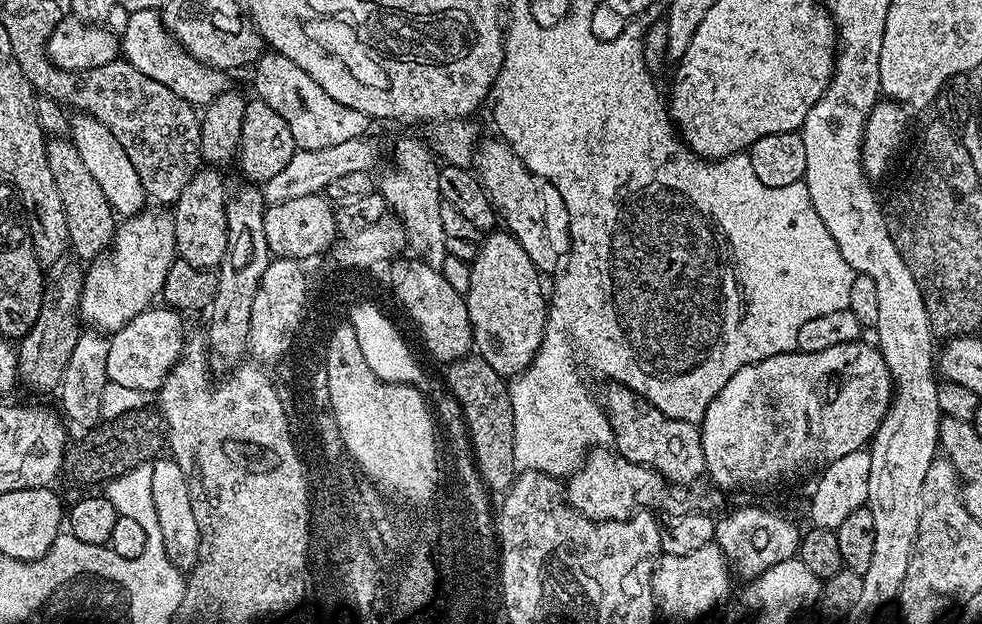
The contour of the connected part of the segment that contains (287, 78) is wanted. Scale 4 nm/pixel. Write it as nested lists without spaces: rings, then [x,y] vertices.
[[[268,50],[256,61],[256,92],[259,99],[278,110],[282,118],[286,118],[286,126],[290,126],[290,134],[294,134],[297,149],[326,150],[326,146],[339,146],[342,142],[350,142],[350,138],[358,138],[367,133],[370,118],[362,114],[362,110],[350,110],[350,106],[342,106],[342,102],[334,102],[302,66],[290,62],[282,54]]]

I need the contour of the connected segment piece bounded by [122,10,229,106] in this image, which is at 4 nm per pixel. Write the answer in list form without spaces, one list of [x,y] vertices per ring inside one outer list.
[[[138,10],[127,13],[126,19],[128,21],[124,24],[124,32],[122,31],[122,56],[142,74],[168,86],[179,98],[184,98],[195,106],[209,104],[229,87],[229,73],[219,68],[210,68],[191,56],[184,45],[168,31],[159,11]]]

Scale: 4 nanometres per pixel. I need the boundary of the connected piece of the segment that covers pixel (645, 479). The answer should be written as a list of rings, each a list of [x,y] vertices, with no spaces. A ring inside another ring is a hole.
[[[593,450],[588,453],[583,465],[567,477],[566,499],[571,508],[591,520],[624,520],[639,508],[656,510],[656,507],[667,498],[668,489],[669,482],[655,469],[627,461],[624,456],[612,450]]]

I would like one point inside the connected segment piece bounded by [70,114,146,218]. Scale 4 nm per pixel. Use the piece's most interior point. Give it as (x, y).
(104, 156)

